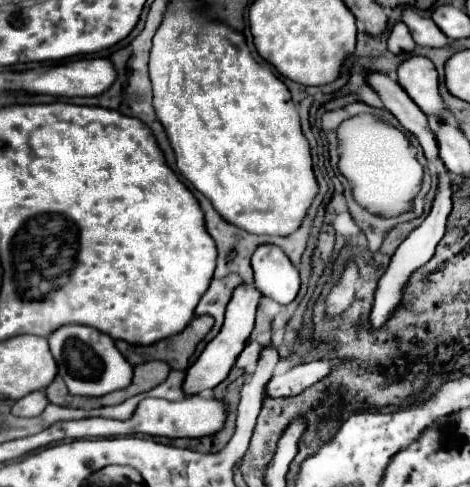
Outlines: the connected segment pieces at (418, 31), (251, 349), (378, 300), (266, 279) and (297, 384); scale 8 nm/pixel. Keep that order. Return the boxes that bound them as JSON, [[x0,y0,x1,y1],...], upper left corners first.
[[401,6,447,48],[235,342,263,370],[371,162,451,328],[251,244,299,304],[265,360,341,398]]

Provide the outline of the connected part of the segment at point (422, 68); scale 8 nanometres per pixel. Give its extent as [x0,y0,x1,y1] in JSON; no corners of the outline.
[397,56,443,120]

